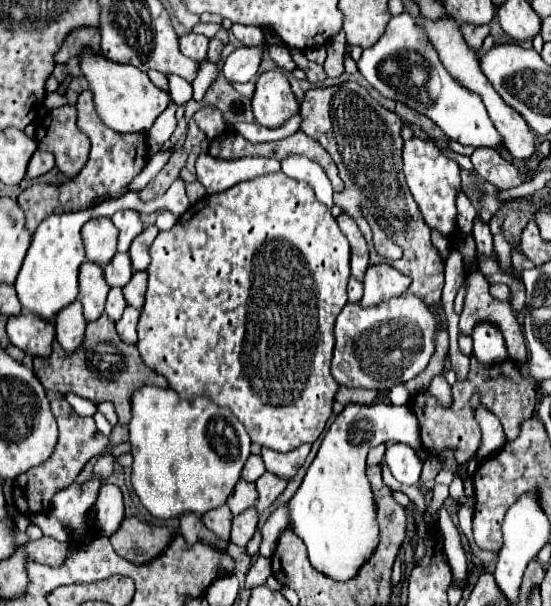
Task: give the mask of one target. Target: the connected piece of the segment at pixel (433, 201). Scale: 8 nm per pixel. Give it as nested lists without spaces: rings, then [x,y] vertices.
[[[412,138],[404,142],[404,176],[408,182],[408,188],[420,206],[422,218],[430,228],[438,228],[448,238],[454,238],[456,234],[456,192],[460,192],[460,166],[446,158],[434,144],[424,142],[420,138]]]

